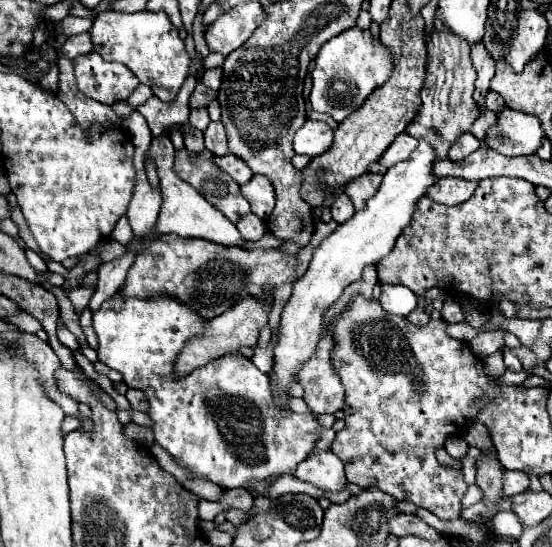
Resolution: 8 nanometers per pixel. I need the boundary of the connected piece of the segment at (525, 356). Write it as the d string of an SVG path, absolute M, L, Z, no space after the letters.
M520 346L512 350L518 355L526 373L528 373L528 375L532 375L532 367L536 367L536 355L532 355L532 351L530 351L528 347L524 346Z

